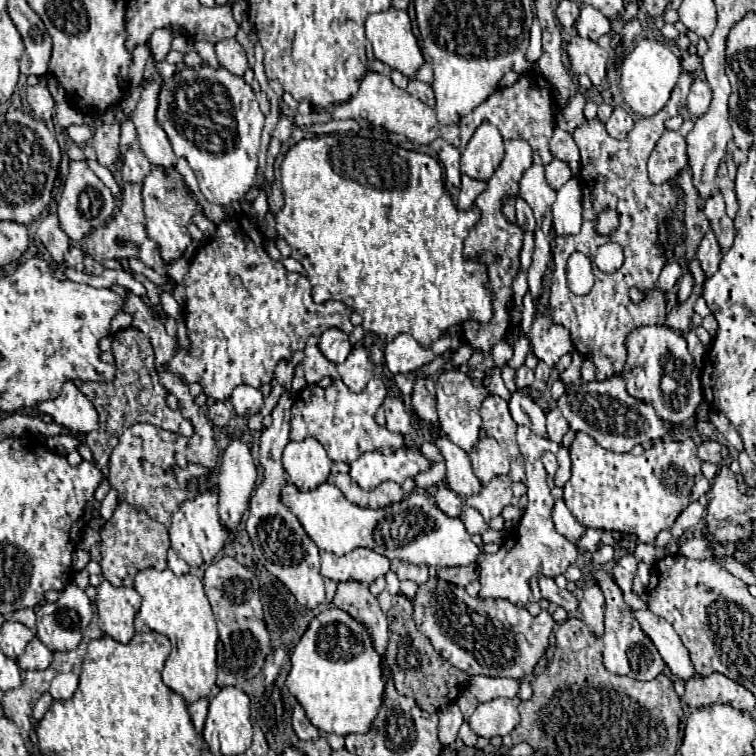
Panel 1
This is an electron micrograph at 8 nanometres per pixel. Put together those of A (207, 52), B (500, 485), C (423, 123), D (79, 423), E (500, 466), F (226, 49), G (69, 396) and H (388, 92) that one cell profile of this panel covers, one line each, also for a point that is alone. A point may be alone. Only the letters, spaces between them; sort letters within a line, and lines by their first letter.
A
B
C H
D G
E
F

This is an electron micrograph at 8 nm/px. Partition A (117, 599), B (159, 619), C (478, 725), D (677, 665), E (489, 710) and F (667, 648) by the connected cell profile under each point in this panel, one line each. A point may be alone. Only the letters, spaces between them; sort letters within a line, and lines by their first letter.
A
B
C E
D F

